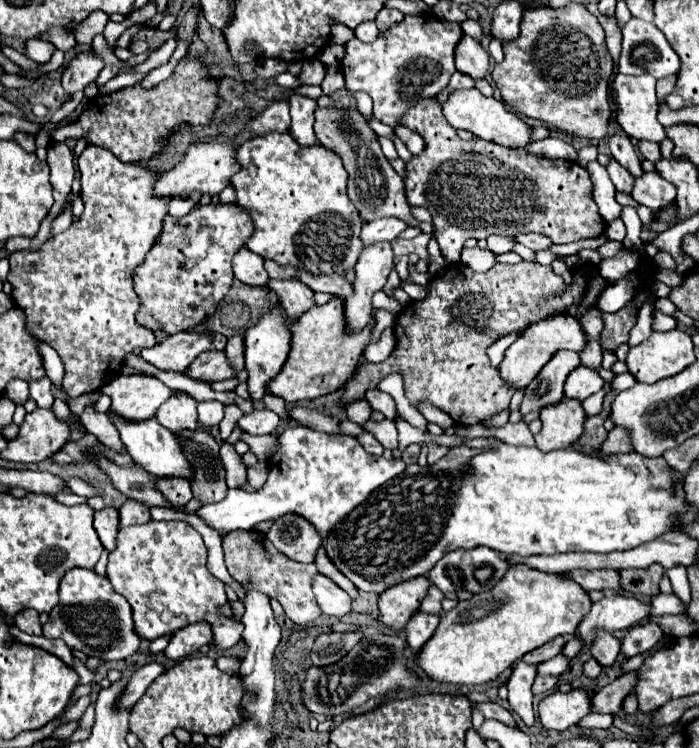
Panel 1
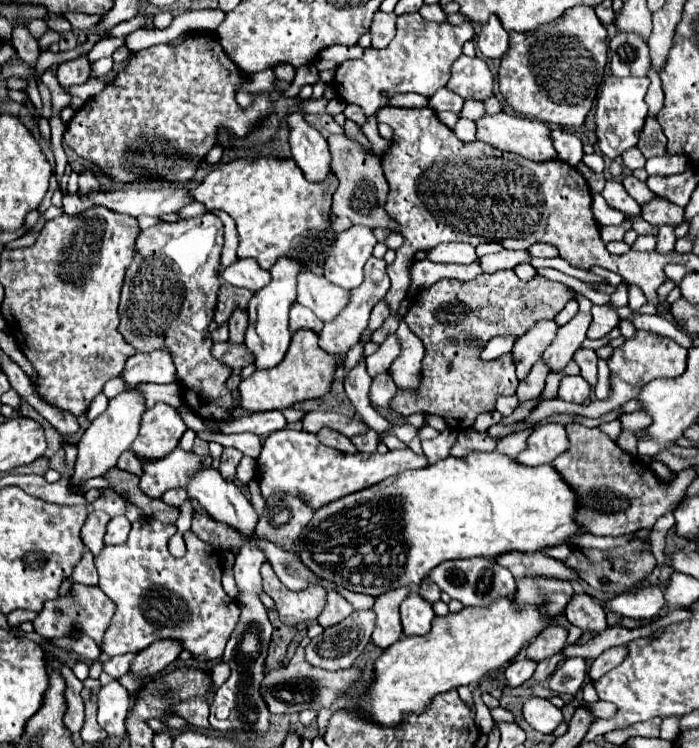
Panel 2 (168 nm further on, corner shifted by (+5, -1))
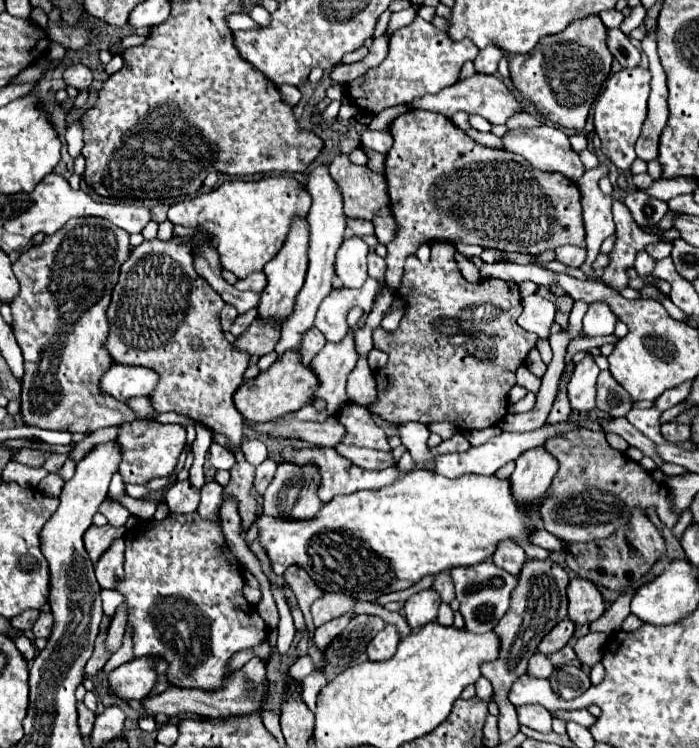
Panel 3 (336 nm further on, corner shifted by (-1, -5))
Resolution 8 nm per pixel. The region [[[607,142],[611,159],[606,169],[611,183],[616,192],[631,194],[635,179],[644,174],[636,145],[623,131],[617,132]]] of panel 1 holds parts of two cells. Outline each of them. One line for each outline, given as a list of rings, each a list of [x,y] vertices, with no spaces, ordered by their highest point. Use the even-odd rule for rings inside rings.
[[[623,131],[617,132],[608,139],[609,155],[612,159],[617,160],[623,168],[634,176],[634,179],[640,178],[644,174],[641,166],[641,158],[636,149],[636,145],[632,144],[631,137]]]
[[[610,159],[610,163],[606,167],[607,173],[610,176],[611,183],[614,184],[616,192],[623,194],[631,194],[634,187],[634,176],[628,172],[617,160]]]

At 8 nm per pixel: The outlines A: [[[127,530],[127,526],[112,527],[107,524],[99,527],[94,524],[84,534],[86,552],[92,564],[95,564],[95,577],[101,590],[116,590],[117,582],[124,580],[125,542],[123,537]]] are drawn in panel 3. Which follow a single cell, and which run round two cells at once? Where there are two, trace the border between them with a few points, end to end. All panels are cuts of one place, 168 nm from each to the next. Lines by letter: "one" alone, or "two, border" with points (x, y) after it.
A: two, border (122, 538), (117, 538), (94, 563)

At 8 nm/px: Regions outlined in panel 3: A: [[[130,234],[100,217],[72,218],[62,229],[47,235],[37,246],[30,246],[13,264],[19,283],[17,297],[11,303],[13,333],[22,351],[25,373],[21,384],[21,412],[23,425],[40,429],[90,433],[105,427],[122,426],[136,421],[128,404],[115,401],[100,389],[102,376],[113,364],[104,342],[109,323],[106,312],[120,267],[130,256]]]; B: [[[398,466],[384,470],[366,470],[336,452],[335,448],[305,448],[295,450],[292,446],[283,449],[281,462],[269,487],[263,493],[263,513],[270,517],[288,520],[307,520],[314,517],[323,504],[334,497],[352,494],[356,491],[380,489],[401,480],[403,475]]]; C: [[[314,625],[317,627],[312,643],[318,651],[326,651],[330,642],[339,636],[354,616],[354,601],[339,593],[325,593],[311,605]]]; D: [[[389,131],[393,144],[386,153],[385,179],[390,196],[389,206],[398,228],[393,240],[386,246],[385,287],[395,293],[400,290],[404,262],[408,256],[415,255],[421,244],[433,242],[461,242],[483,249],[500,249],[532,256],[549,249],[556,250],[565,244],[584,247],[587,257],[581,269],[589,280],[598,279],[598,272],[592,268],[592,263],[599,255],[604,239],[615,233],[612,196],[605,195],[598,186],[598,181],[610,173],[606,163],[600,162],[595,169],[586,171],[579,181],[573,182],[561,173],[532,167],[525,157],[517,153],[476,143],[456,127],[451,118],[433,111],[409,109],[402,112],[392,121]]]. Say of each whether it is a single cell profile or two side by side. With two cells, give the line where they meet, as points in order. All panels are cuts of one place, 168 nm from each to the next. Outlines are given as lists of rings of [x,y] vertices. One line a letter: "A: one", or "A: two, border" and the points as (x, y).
A: one
B: two, border (281, 462), (310, 462), (316, 468), (320, 476), (316, 491), (322, 504)
C: two, border (353, 615), (351, 613), (343, 614), (317, 627)
D: two, border (575, 182), (580, 196), (585, 248)

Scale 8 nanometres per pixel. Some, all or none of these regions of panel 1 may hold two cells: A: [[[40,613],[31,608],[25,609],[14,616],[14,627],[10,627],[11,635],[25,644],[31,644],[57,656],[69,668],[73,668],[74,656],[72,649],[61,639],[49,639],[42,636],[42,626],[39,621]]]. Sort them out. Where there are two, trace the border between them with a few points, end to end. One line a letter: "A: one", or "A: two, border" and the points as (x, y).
A: two, border (14, 627), (16, 626), (26, 633), (41, 635)

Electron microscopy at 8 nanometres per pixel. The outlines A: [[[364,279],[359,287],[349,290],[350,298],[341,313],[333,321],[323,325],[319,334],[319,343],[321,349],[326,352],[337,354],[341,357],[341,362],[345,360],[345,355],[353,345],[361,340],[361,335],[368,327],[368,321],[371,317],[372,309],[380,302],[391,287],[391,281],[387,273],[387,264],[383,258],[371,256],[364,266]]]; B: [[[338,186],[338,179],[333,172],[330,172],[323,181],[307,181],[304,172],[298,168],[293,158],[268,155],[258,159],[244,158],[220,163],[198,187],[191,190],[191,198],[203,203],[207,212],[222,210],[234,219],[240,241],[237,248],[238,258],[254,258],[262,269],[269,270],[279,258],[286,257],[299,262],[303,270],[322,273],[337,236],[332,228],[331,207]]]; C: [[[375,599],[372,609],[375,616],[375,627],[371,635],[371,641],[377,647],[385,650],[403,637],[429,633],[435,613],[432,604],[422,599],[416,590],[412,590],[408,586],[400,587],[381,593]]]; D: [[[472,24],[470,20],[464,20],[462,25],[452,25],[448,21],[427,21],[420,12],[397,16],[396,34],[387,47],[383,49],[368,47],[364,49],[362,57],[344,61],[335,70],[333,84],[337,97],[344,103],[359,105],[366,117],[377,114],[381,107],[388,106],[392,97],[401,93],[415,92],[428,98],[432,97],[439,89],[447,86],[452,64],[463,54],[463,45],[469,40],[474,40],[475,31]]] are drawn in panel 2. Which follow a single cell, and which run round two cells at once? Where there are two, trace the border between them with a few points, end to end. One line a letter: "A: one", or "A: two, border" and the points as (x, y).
A: one
B: one
C: two, border (412, 590), (399, 604), (398, 608), (402, 634), (404, 636)
D: one

